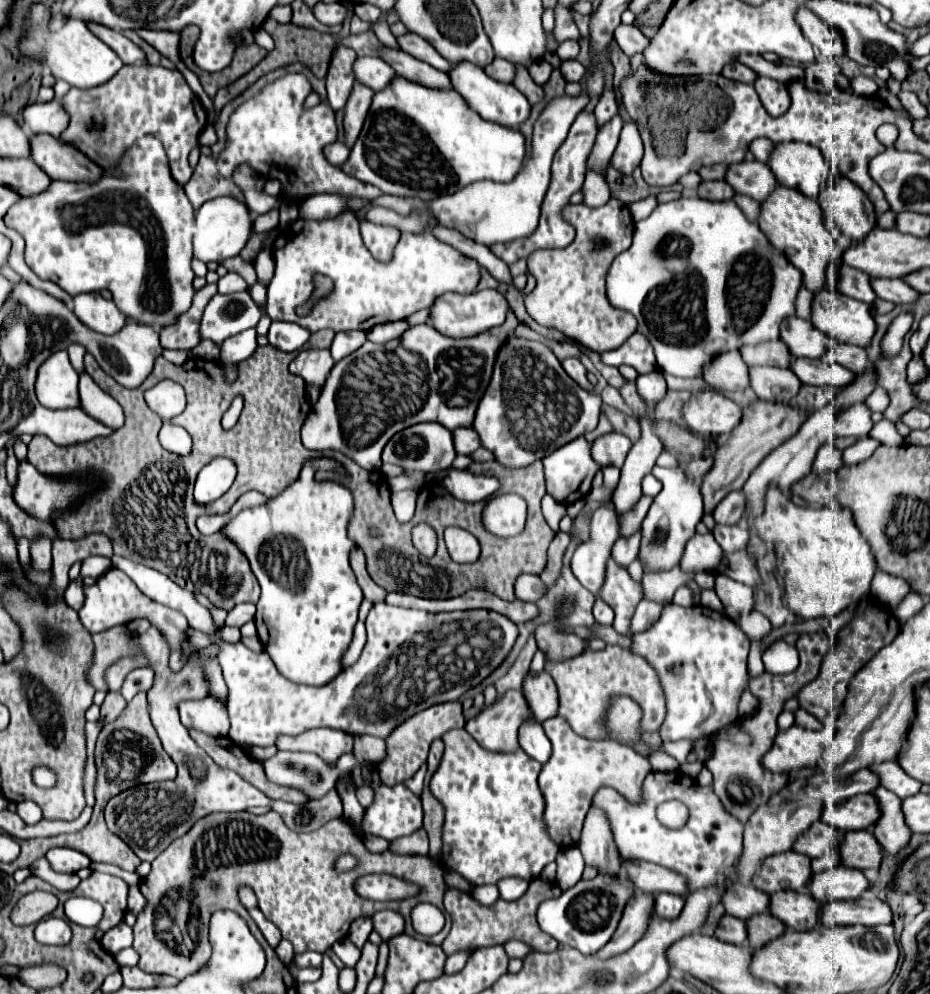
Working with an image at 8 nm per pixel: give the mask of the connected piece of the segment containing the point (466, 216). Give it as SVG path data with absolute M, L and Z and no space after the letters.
M586 79L582 83L584 95L582 97L560 97L552 99L538 121L534 123L534 137L532 137L532 157L526 161L524 169L518 173L518 177L510 183L494 183L494 181L478 181L472 183L454 195L444 195L438 199L428 201L426 209L416 209L410 215L400 215L394 209L388 207L374 207L368 211L366 219L384 223L384 225L394 225L400 231L408 233L426 233L430 229L430 219L434 219L438 225L456 229L464 237L482 243L486 247L496 245L496 243L510 243L516 239L524 239L534 229L538 227L540 219L540 205L544 199L544 193L550 183L550 163L560 147L560 143L566 139L570 125L574 123L576 115L586 107L588 103L588 93L586 93Z

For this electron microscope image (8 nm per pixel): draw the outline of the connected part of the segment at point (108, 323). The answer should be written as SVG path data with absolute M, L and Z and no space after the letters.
M80 293L80 295L76 295L72 299L72 309L74 309L76 317L80 317L80 321L88 329L92 329L96 333L102 333L102 335L114 335L126 325L126 317L118 311L114 301L112 299L104 299L100 293Z

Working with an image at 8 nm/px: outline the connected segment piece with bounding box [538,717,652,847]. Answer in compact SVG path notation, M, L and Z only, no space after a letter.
M554 717L550 721L542 723L548 739L552 741L552 757L548 759L548 763L542 765L540 777L538 777L538 785L540 791L544 795L546 801L546 809L544 809L544 825L546 825L546 833L550 835L550 839L560 845L560 847L568 847L568 845L576 845L580 841L580 831L582 831L582 823L584 823L584 815L590 809L592 797L594 793L604 787L610 785L616 791L624 791L624 795L632 795L632 803L640 803L642 801L642 789L640 785L644 783L646 775L652 771L648 759L640 753L634 753L632 747L616 743L616 741L590 741L584 739L580 735L576 735L572 731L572 727L562 719L562 717Z

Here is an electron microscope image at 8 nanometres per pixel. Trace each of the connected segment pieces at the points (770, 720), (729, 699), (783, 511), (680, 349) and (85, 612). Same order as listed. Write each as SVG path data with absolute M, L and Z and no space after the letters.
M804 633L798 637L796 641L796 649L800 653L800 664L798 668L788 675L770 675L764 673L758 679L754 679L750 683L750 691L752 695L758 699L758 711L750 717L742 717L738 721L738 725L748 733L750 743L748 745L738 745L732 743L728 739L714 739L712 741L712 753L710 757L704 761L704 767L714 775L714 793L720 797L724 809L728 813L732 813L738 821L746 823L748 817L762 805L762 801L768 801L774 793L778 793L780 789L784 789L784 785L788 785L788 773L772 773L762 765L764 755L770 751L774 737L778 733L776 727L776 717L782 713L784 703L794 697L806 683L810 683L812 679L818 677L820 673L820 665L824 661L826 653L826 641L828 641L828 651L832 651L838 645L836 637L826 637L826 633Z
M674 603L666 605L660 619L646 631L632 635L632 653L642 655L658 671L666 695L666 719L660 727L662 741L678 739L698 739L702 735L712 735L720 727L734 723L738 717L738 701L748 685L748 651L750 641L744 637L742 629L728 619L724 613L716 613L708 607L678 607Z
M772 487L766 495L764 515L754 519L752 525L760 539L776 543L776 553L782 557L780 573L788 589L786 603L802 619L838 615L852 603L858 603L860 599L870 595L870 583L878 565L876 565L876 557L872 557L872 549L868 541L864 541L862 533L858 531L850 509L842 507L838 511L832 511L830 507L798 507L790 501L790 497L784 497L776 487Z
M680 197L676 201L660 203L650 213L650 217L638 221L634 225L634 243L632 243L632 247L628 251L620 253L614 259L614 263L608 271L608 281L606 281L608 301L616 309L624 309L624 311L628 311L636 317L638 331L654 347L658 369L662 369L664 373L670 373L674 377L684 377L684 379L702 379L710 359L718 357L720 353L740 349L742 345L760 345L760 343L766 343L766 341L780 339L780 321L784 321L786 317L796 315L794 301L796 301L798 291L802 289L802 285L804 285L802 283L802 273L784 257L784 253L778 253L778 249L768 241L768 237L760 231L760 227L750 223L746 219L746 215L742 213L742 209L734 201L704 201L700 197Z
M114 567L108 569L100 579L96 579L94 585L90 585L90 587L84 585L82 589L84 589L84 605L78 611L78 615L80 615L82 625L90 633L98 633L98 631L114 627L114 625L124 625L124 623L128 623L132 619L148 619L154 627L158 627L164 633L166 641L172 647L170 669L180 671L184 667L186 661L180 659L180 645L182 645L182 639L184 639L184 629L188 627L188 621L186 621L184 615L180 615L174 609L166 609L160 603L148 601L148 597L142 595L142 591L132 583L132 579L126 573L122 573L120 569L114 569Z

